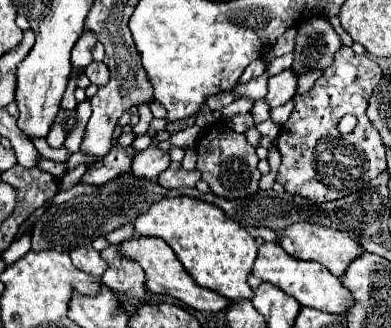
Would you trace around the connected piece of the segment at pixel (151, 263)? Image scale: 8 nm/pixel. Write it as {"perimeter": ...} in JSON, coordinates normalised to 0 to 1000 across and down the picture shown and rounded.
{"perimeter":[[[335,726],[304,744],[304,768],[361,805],[366,829],[371,829],[371,872],[396,890],[396,896],[427,896],[442,902],[453,915],[463,915],[468,927],[499,939],[499,945],[524,945],[524,951],[560,951],[570,939],[586,933],[586,915],[565,909],[560,896],[540,890],[540,884],[519,884],[514,872],[504,872],[488,841],[473,829],[473,817],[463,811],[463,799],[453,793],[453,780],[442,774],[442,756],[427,738],[412,738],[407,726]]]}

